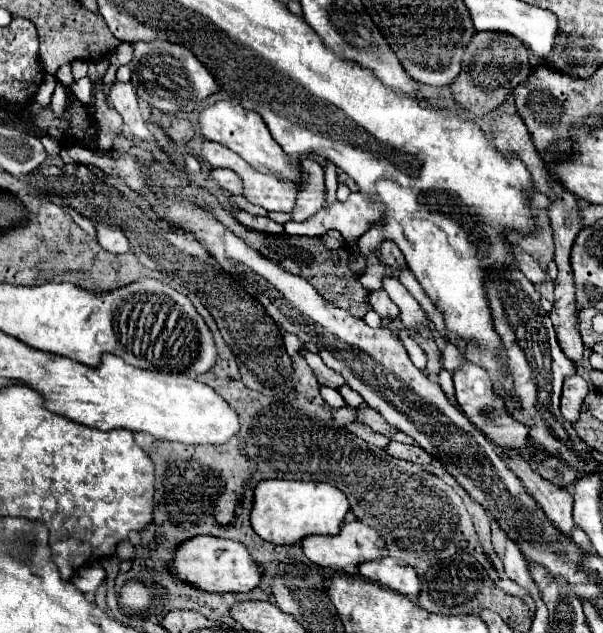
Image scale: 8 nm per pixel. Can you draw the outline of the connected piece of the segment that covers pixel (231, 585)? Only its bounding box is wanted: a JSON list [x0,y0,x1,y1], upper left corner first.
[170,536,260,592]

